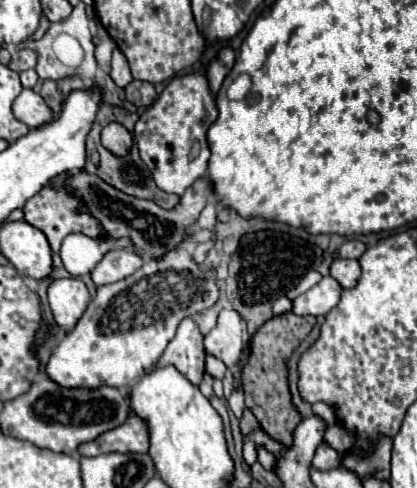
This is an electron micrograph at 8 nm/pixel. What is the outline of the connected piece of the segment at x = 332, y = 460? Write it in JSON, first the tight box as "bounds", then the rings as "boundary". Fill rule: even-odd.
{"bounds":[312,442,342,470],"boundary":[[[322,442],[322,444],[318,446],[318,450],[316,450],[316,456],[314,456],[314,460],[312,460],[312,466],[318,468],[318,470],[332,470],[332,468],[336,468],[340,462],[342,462],[342,456],[340,456],[332,446],[328,446],[326,442]]]}

